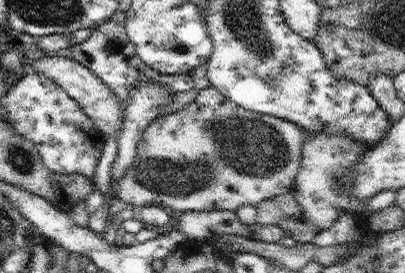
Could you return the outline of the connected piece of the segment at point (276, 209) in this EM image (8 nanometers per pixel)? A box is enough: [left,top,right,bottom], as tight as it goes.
[256,193,303,225]

